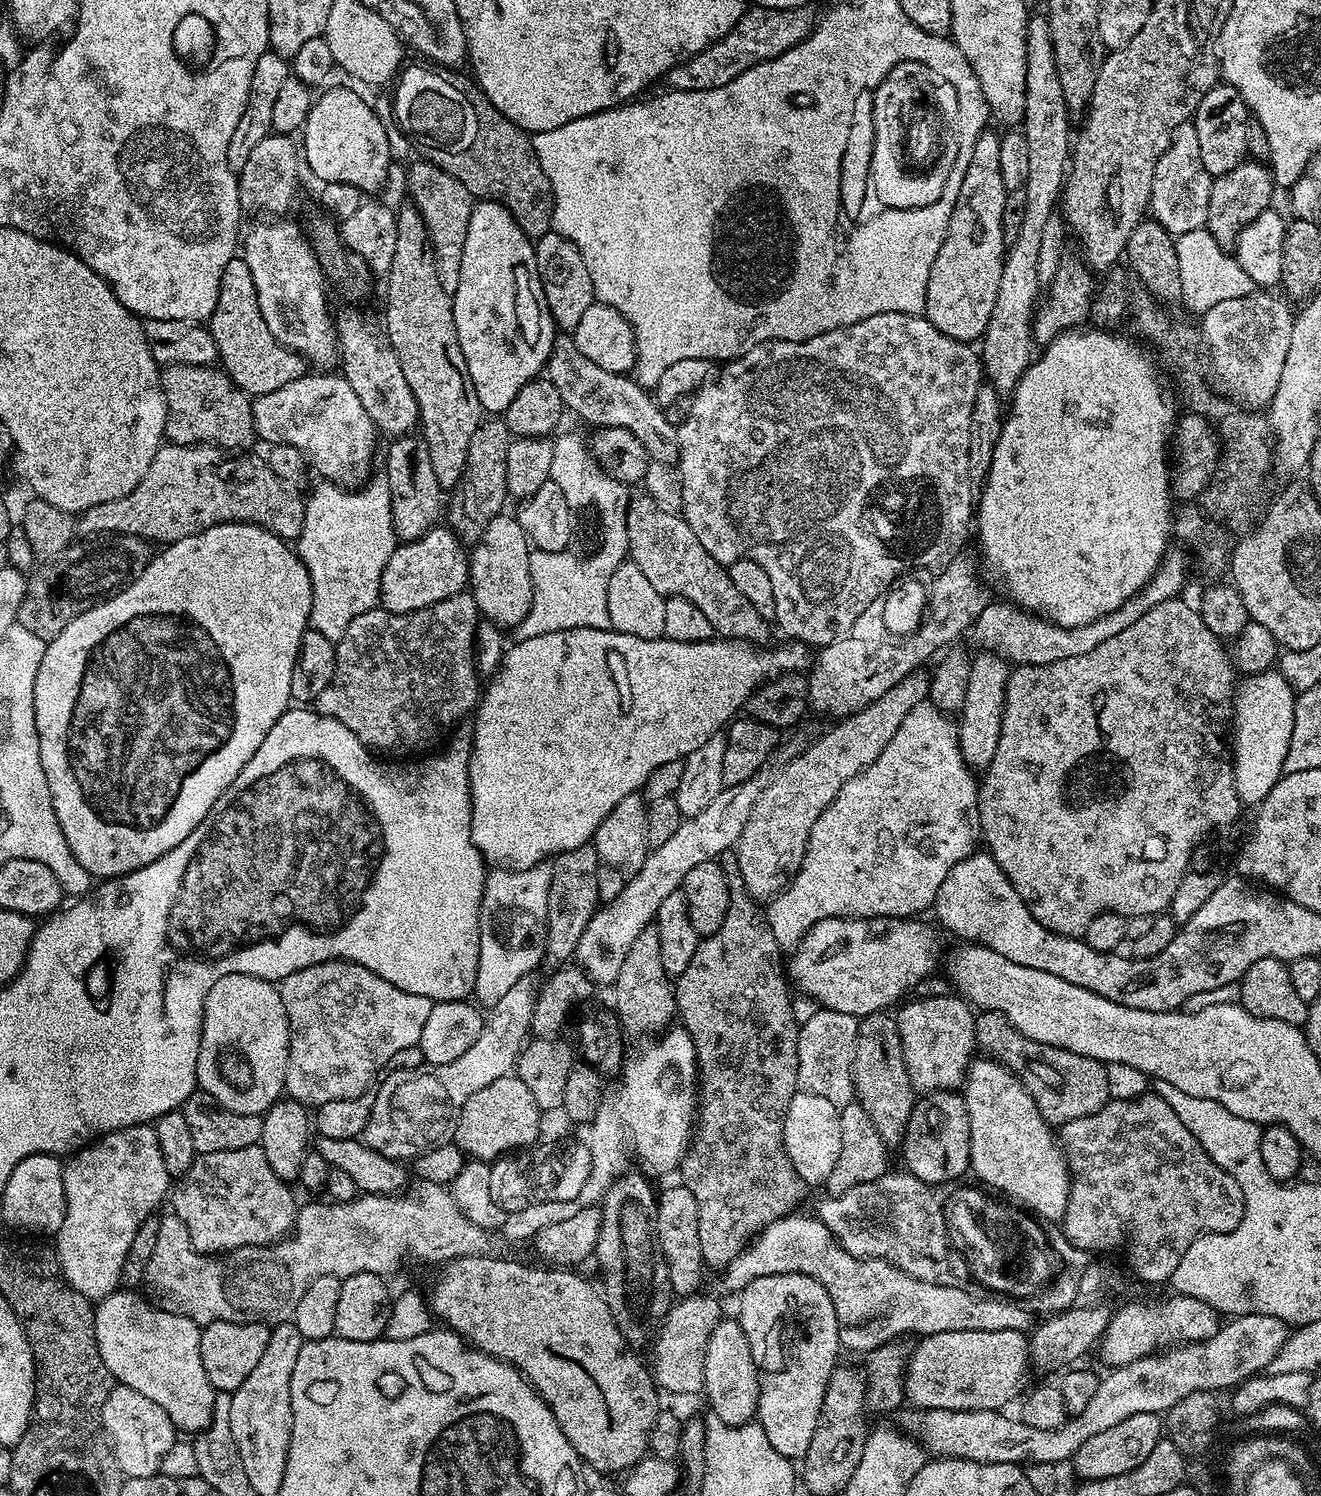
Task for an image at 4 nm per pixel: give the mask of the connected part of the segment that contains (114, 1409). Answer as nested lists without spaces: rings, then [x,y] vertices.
[[[117,1383],[110,1390],[100,1417],[104,1423],[104,1434],[116,1453],[116,1461],[125,1477],[157,1475],[167,1452],[178,1441],[178,1429],[170,1422],[166,1410],[162,1410],[158,1402],[150,1402],[146,1394],[138,1394],[138,1390],[130,1390],[130,1386],[125,1384]]]

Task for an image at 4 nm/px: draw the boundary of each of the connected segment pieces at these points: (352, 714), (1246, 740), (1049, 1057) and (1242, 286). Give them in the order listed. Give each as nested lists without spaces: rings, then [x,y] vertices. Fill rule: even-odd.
[[[468,590],[454,594],[450,598],[442,598],[442,602],[434,602],[422,610],[414,610],[406,614],[387,612],[385,608],[379,606],[371,608],[366,614],[358,614],[358,618],[354,618],[354,622],[350,622],[350,626],[346,626],[346,634],[342,634],[342,638],[335,641],[336,665],[334,666],[333,680],[318,694],[314,701],[315,711],[322,716],[329,716],[342,722],[342,726],[346,726],[346,730],[350,730],[350,734],[354,734],[354,738],[358,738],[358,742],[365,744],[373,753],[383,754],[388,758],[412,758],[417,754],[427,753],[429,749],[436,746],[431,746],[431,744],[438,743],[440,739],[443,741],[453,731],[451,728],[467,712],[469,715],[475,709],[482,695],[482,680],[480,684],[482,676],[476,667],[476,629],[480,627],[481,623],[480,611],[476,609],[472,593]]]
[[[1272,670],[1258,672],[1253,676],[1245,675],[1239,681],[1234,697],[1234,732],[1235,728],[1236,737],[1231,737],[1230,740],[1234,786],[1241,805],[1258,806],[1264,801],[1266,794],[1274,790],[1281,776],[1285,775],[1286,751],[1284,750],[1284,728],[1280,728],[1280,688],[1272,688]]]
[[[981,1011],[976,1016],[976,1043],[981,1053],[997,1060],[999,1064],[1005,1064],[1010,1071],[1020,1077],[1024,1089],[1034,1098],[1047,1124],[1059,1126],[1066,1122],[1074,1122],[1074,1118],[1086,1118],[1102,1110],[1102,1106],[1110,1099],[1106,1082],[1108,1069],[1100,1061],[1086,1058],[1082,1054],[1074,1054],[1070,1050],[1062,1050],[1058,1046],[1046,1046],[1042,1042],[1034,1042],[1034,1038],[1026,1038],[1021,1032],[1016,1031],[1016,1027],[1001,1012]]]
[[[1207,227],[1190,230],[1175,237],[1175,242],[1178,250],[1178,274],[1182,274],[1180,300],[1189,308],[1187,309],[1189,313],[1203,314],[1218,302],[1229,301],[1230,298],[1242,298],[1253,292],[1254,285],[1250,274],[1242,270],[1242,266],[1229,249],[1214,242],[1214,234],[1210,234]]]

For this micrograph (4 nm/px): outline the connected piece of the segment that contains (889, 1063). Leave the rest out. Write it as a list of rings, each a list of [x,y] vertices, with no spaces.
[[[882,1011],[859,1017],[852,1077],[856,1087],[855,1103],[860,1104],[866,1114],[870,1114],[870,1122],[874,1122],[886,1147],[890,1150],[899,1149],[904,1143],[906,1122],[910,1122],[918,1093],[912,1087],[910,1074],[906,1074],[902,1038],[898,1034],[895,1015]]]

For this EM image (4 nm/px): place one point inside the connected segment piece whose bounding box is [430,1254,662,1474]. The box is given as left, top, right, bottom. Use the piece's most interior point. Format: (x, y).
(553, 1325)

